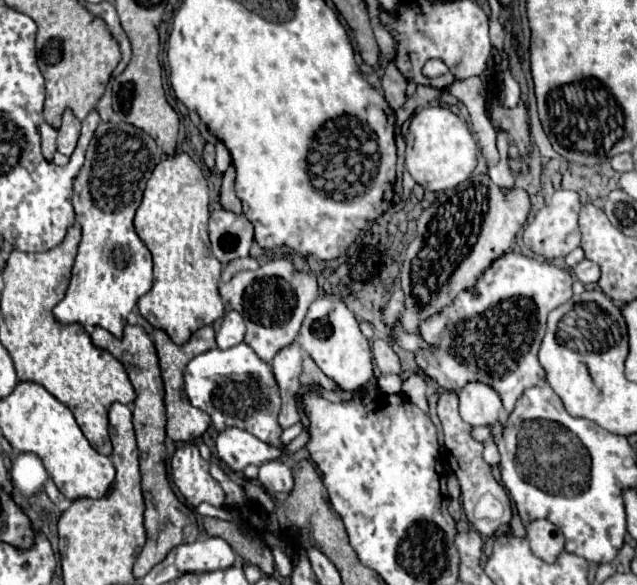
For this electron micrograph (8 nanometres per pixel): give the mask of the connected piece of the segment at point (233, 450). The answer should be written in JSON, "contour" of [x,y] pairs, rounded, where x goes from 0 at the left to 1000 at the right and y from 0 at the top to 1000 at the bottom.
{"contour":[[[361,730],[361,733],[349,737],[339,750],[339,768],[342,768],[342,781],[361,802],[383,805],[383,815],[396,819],[396,822],[405,815],[402,795],[414,795],[418,788],[436,785],[443,778],[440,768],[408,754],[396,740],[374,733],[374,730]]]}

